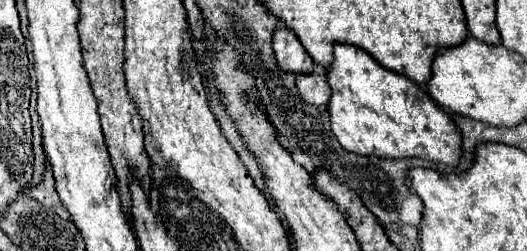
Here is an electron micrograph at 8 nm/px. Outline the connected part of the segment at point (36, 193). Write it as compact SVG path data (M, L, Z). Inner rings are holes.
M45 164L45 172L43 172L41 184L31 186L31 188L23 188L23 190L29 190L31 196L33 196L37 202L49 206L49 208L51 208L57 216L61 216L63 220L69 220L69 212L67 212L67 208L61 204L59 194L55 192L55 184L53 184L53 182L55 182L55 180L53 180L53 174L51 174L51 166Z

